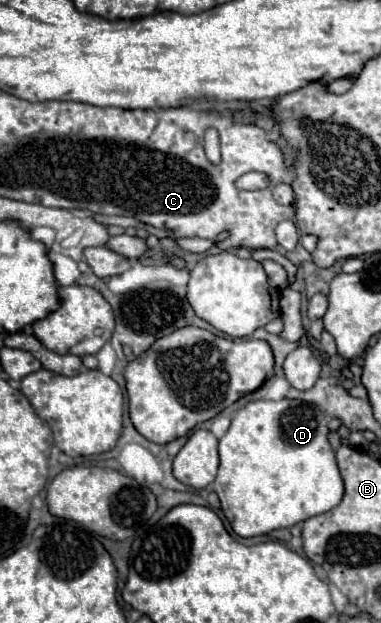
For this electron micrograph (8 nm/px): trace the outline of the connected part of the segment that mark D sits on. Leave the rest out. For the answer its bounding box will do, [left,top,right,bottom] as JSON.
[214,399,343,537]

